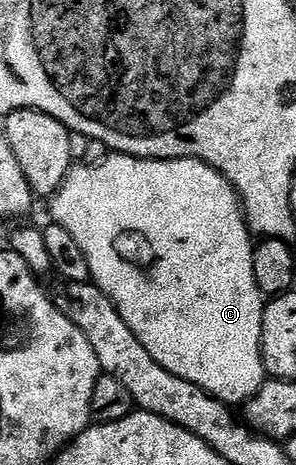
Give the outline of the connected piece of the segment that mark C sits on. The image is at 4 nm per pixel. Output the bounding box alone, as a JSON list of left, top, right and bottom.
[50,155,267,407]

